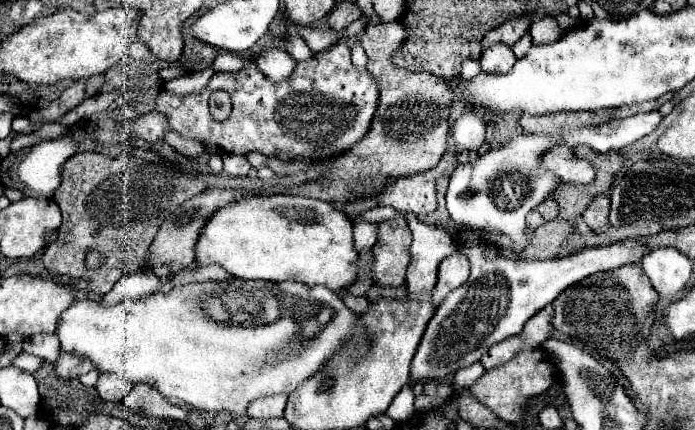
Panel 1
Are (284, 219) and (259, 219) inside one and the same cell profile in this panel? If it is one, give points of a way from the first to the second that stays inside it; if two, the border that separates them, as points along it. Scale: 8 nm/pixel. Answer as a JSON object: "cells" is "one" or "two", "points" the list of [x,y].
{"cells":"one","points":[[273,223]]}

